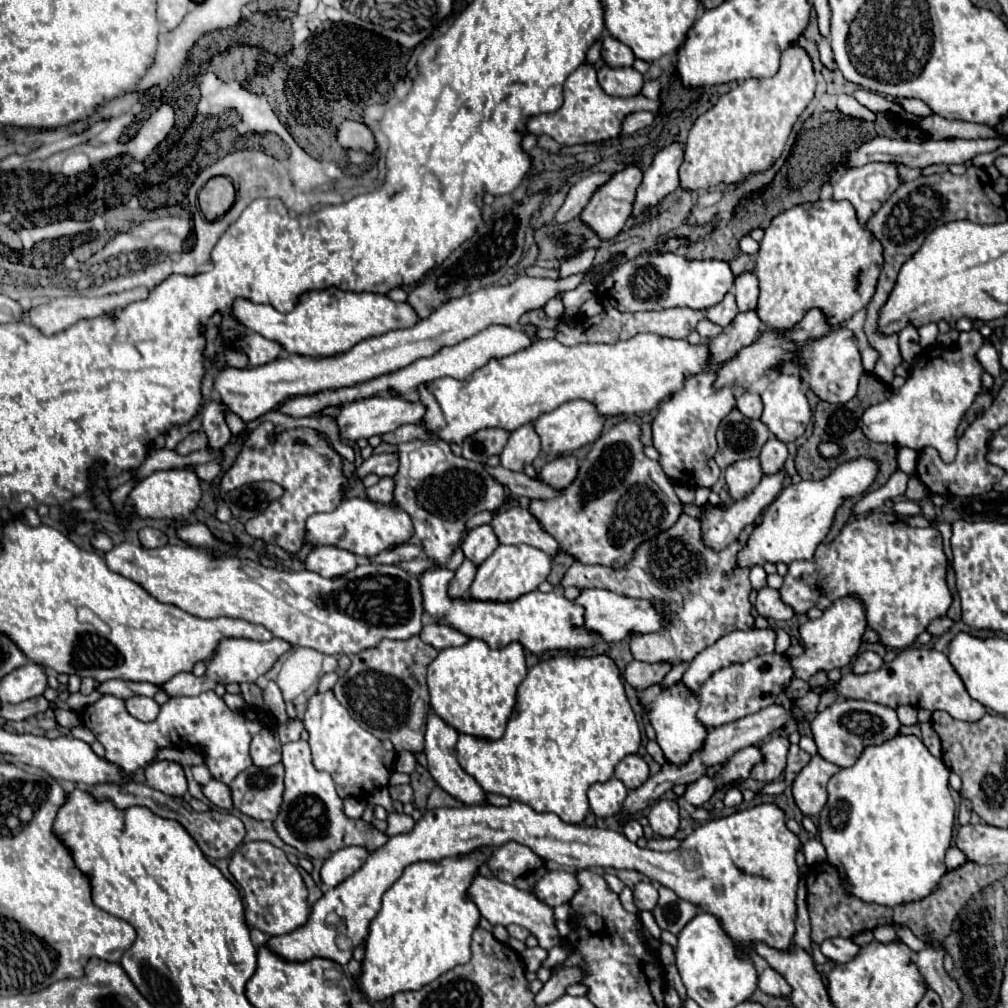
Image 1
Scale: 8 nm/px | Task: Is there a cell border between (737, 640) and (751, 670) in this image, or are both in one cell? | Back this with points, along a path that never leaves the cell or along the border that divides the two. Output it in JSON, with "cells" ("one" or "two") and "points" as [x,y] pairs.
{"cells":"two","points":[[697,693],[700,687],[716,671],[736,663],[751,661],[754,657],[759,657],[760,655],[775,652]]}

